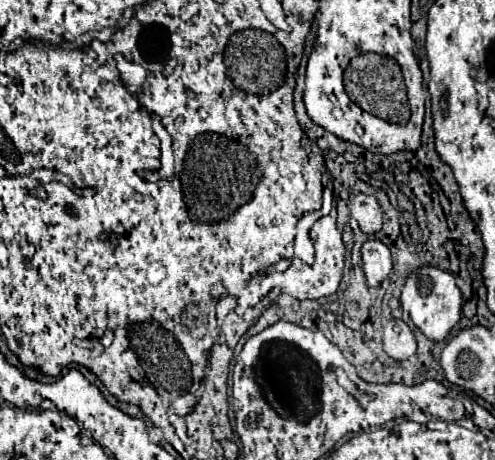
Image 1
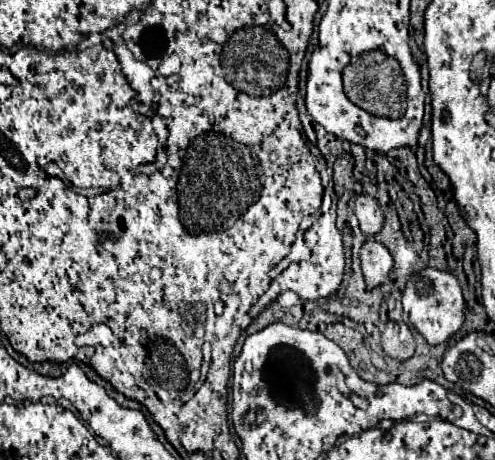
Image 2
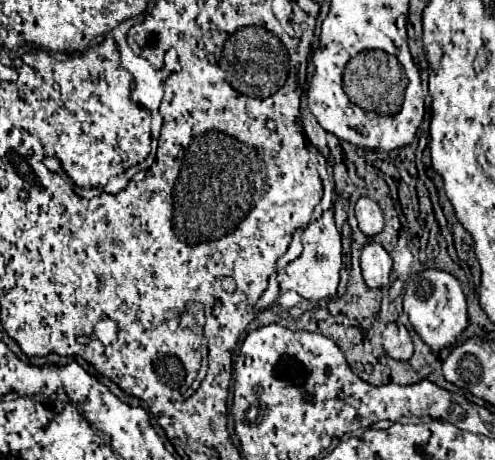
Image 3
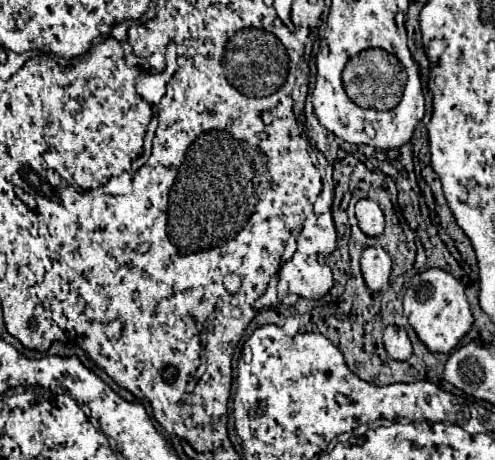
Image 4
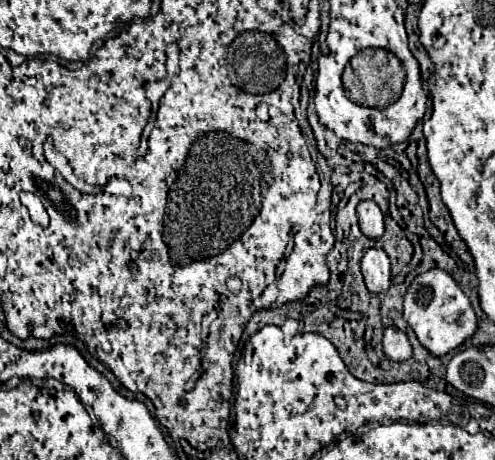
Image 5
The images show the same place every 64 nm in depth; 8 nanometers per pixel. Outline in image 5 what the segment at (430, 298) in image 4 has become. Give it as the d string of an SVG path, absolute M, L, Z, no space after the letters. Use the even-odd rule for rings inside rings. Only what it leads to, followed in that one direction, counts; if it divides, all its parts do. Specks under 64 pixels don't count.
M432 268L412 280L404 296L404 318L416 332L418 342L430 350L432 356L448 354L476 332L476 314L468 296L460 290L454 278L440 268Z

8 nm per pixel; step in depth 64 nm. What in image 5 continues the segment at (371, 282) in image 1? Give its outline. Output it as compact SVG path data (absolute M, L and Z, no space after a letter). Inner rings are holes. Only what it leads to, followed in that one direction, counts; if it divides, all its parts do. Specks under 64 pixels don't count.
M368 248L362 258L362 276L370 292L380 294L390 286L390 258L382 248Z

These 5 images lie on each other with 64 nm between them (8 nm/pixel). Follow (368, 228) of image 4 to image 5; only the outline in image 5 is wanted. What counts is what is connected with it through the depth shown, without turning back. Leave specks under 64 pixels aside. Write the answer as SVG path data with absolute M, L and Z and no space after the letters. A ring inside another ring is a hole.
M372 200L360 202L356 206L356 214L358 214L360 230L364 236L376 240L384 234L384 215L376 202Z

